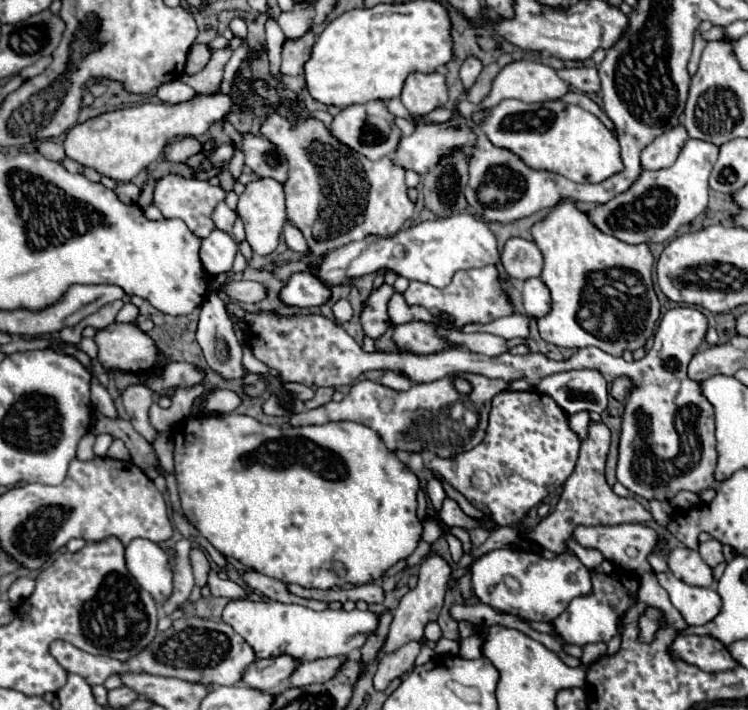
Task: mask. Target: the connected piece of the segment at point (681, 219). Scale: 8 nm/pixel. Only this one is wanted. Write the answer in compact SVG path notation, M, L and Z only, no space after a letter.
M689 139L681 149L681 155L669 169L643 171L629 191L617 195L605 205L589 211L589 217L597 227L609 235L617 235L627 243L653 243L671 239L679 227L691 223L705 211L709 199L709 173L719 157L719 147L699 139Z

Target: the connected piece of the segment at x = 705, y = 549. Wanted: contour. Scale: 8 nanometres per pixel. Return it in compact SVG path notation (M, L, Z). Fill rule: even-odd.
M711 539L711 541L705 541L705 543L699 543L699 555L703 557L703 561L709 565L709 567L715 567L723 561L723 553L721 553L721 543L717 539Z

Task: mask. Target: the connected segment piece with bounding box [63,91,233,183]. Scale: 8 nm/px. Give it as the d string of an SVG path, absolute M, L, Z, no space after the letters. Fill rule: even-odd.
M217 91L211 95L197 93L193 99L177 105L145 103L139 107L119 109L71 127L63 147L67 157L79 161L85 167L97 169L101 175L125 183L131 181L143 169L147 169L147 165L161 155L169 139L203 135L211 125L223 121L231 113L231 107L233 107L231 93Z

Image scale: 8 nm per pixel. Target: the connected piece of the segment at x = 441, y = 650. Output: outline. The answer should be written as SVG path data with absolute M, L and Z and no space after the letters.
M441 639L439 643L437 643L437 647L435 647L435 653L439 653L439 655L457 655L459 653L459 641L451 641L451 639Z

